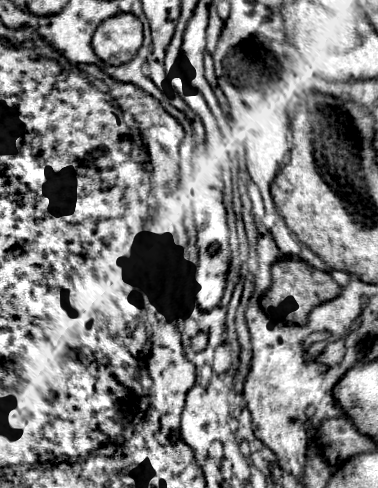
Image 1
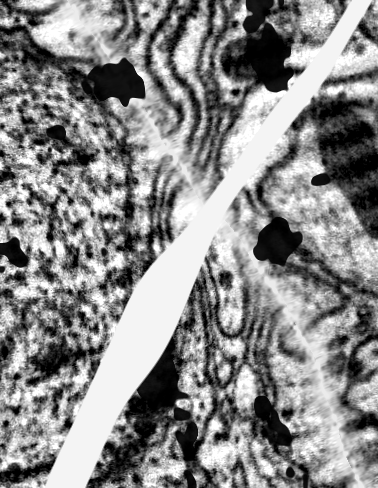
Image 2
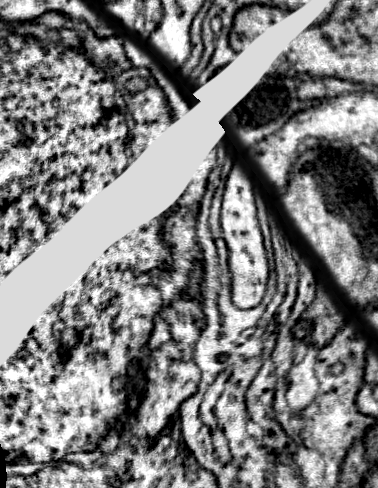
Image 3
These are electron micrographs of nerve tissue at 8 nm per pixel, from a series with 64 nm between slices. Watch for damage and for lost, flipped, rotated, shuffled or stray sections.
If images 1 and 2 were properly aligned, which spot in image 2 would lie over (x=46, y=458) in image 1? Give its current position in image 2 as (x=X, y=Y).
(x=25, y=472)

